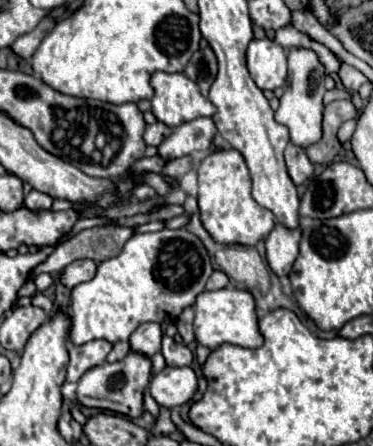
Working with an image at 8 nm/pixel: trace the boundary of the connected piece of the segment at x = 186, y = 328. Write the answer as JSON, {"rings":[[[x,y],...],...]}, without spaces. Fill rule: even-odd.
{"rings":[[[191,306],[185,308],[181,312],[181,316],[177,318],[177,330],[179,330],[185,344],[191,344],[195,340],[195,336],[193,336],[193,318],[195,318],[195,312],[193,312]]]}

